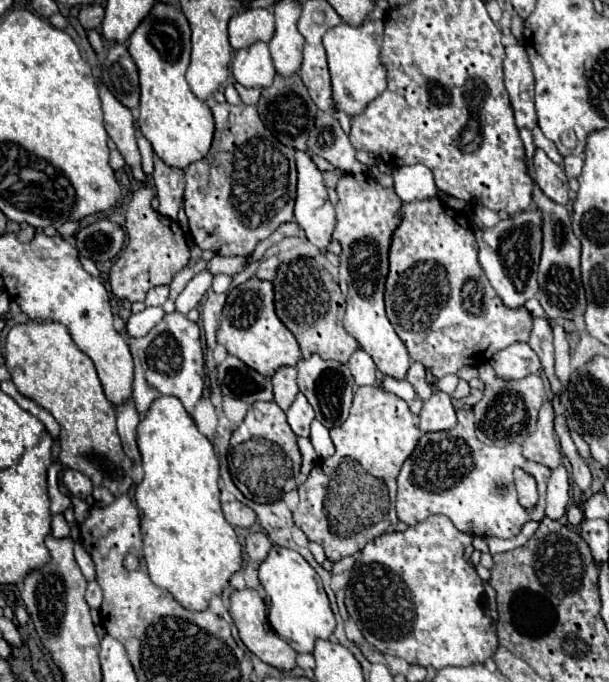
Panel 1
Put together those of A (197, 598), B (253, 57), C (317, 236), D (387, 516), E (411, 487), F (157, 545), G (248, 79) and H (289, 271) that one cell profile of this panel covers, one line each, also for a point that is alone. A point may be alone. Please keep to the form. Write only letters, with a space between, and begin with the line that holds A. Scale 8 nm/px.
A F
B G
C
D
E
H

